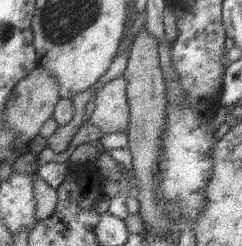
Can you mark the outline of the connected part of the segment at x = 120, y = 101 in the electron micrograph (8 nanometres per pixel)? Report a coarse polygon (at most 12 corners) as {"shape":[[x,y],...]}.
{"shape":[[123,76],[95,96],[89,118],[103,135],[126,132],[129,106]]}

